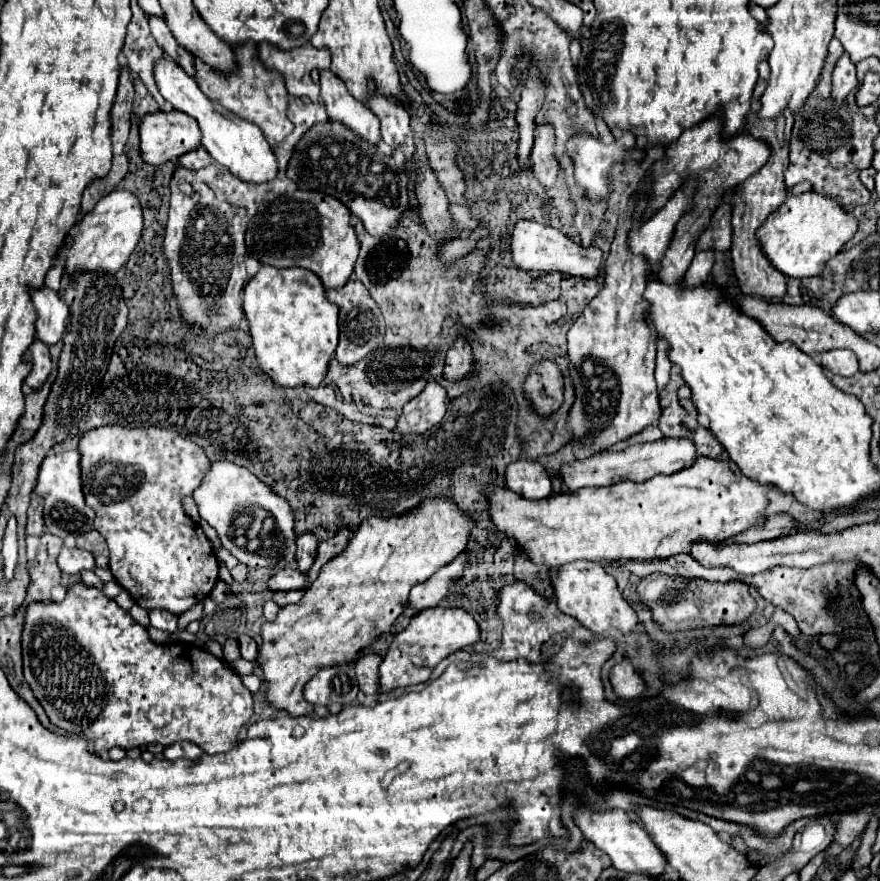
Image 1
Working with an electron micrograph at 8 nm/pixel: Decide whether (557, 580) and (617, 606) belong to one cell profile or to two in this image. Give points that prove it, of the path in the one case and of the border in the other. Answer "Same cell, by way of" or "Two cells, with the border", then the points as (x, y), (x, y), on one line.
Same cell, by way of (574, 596), (601, 596)

